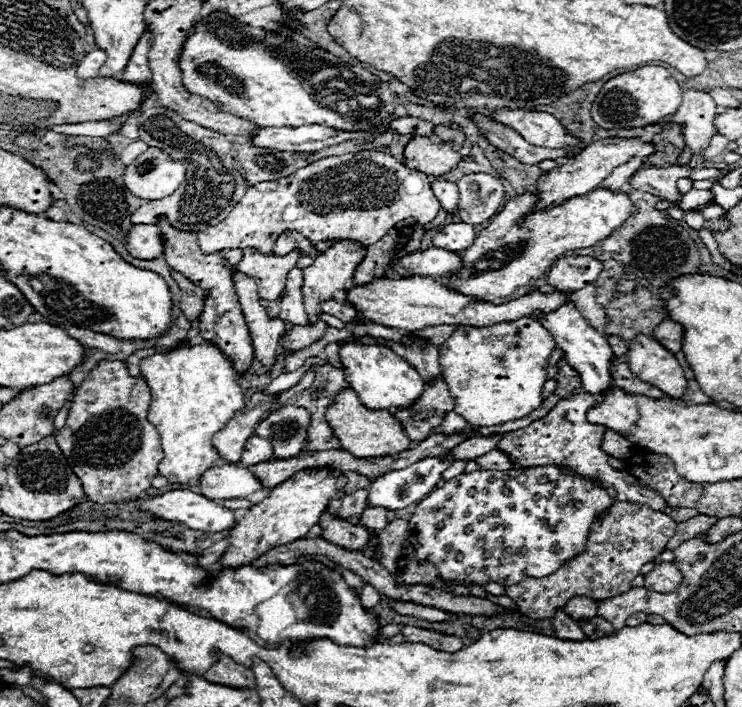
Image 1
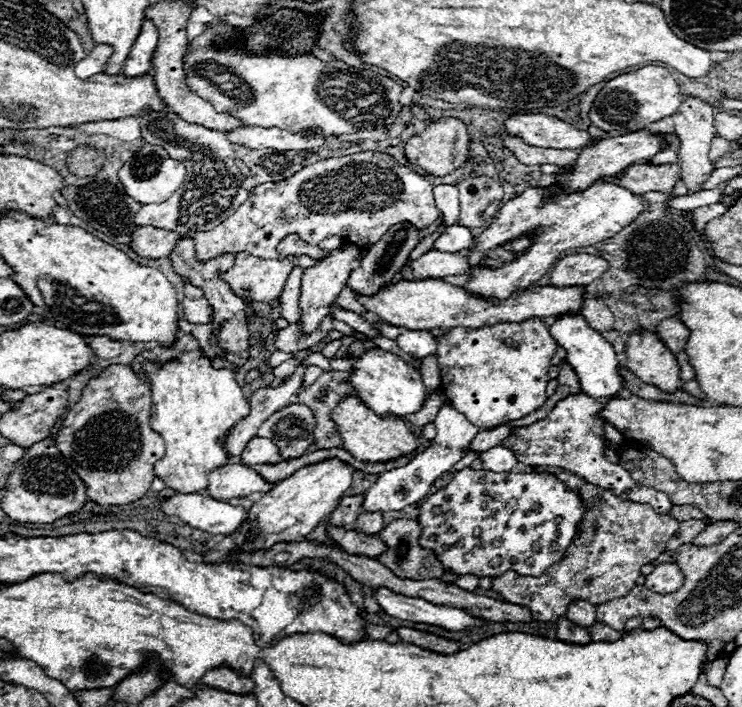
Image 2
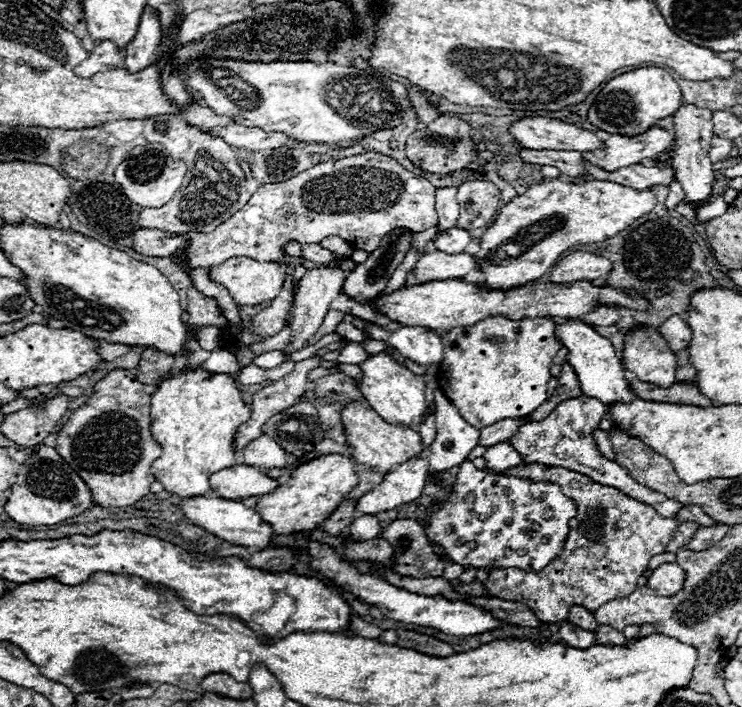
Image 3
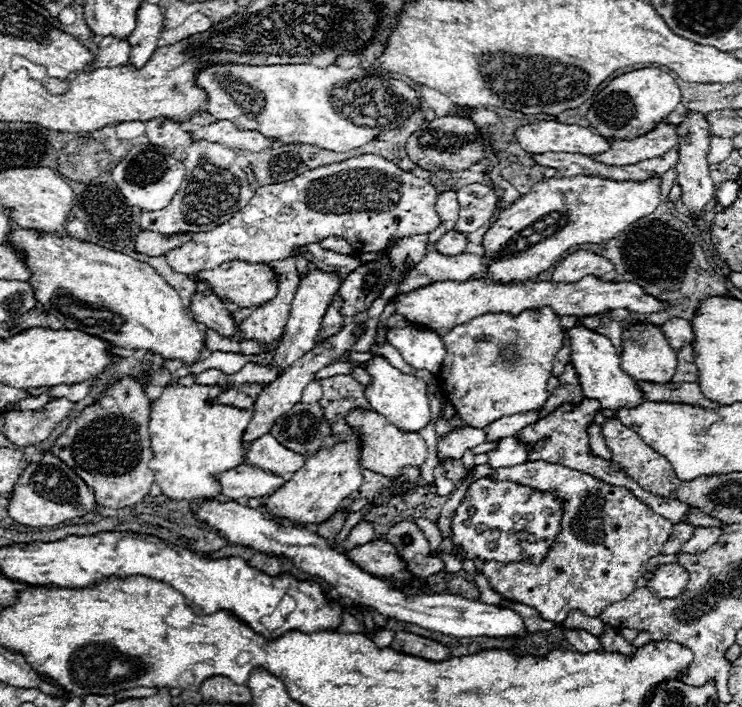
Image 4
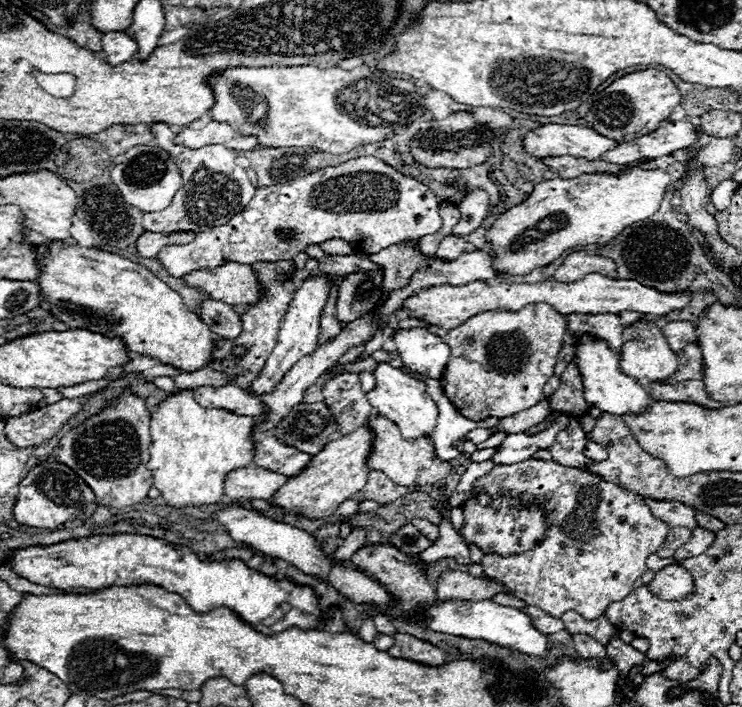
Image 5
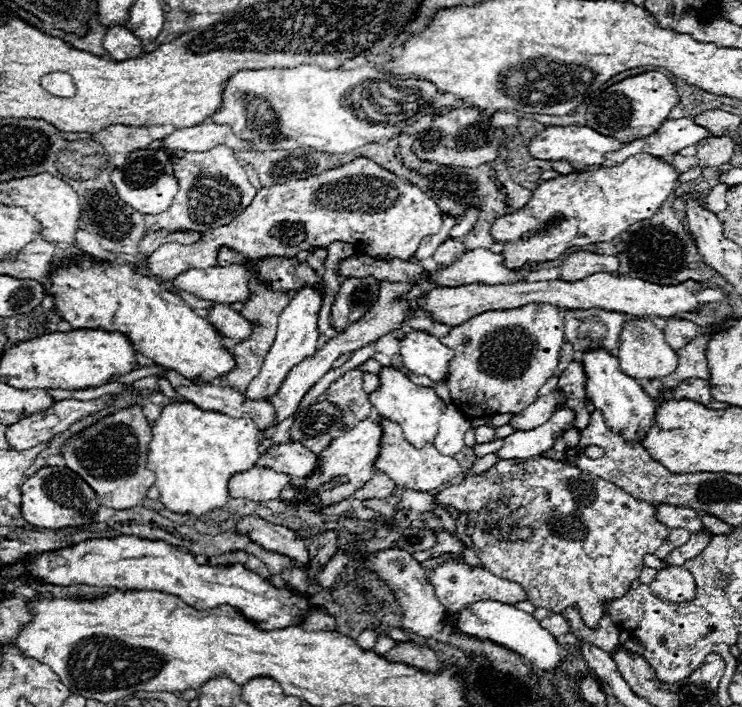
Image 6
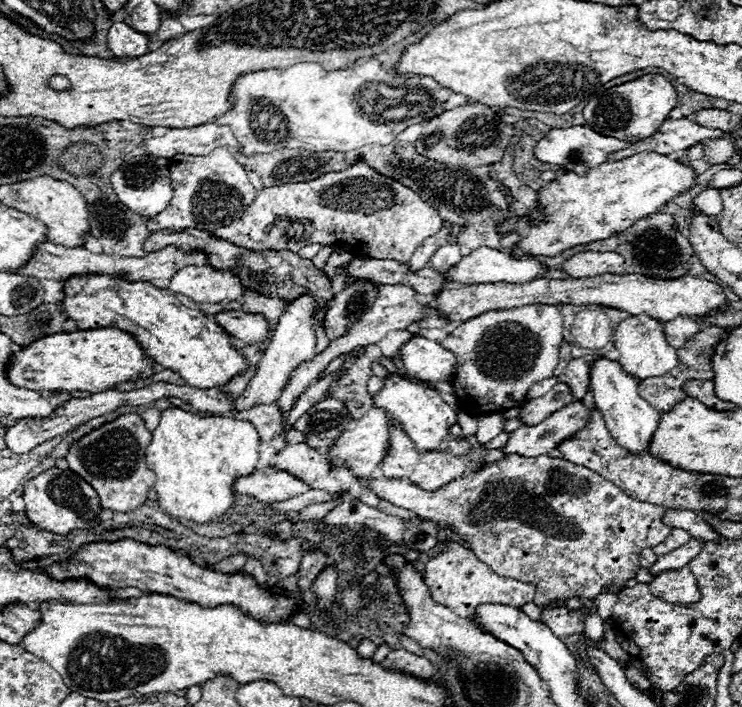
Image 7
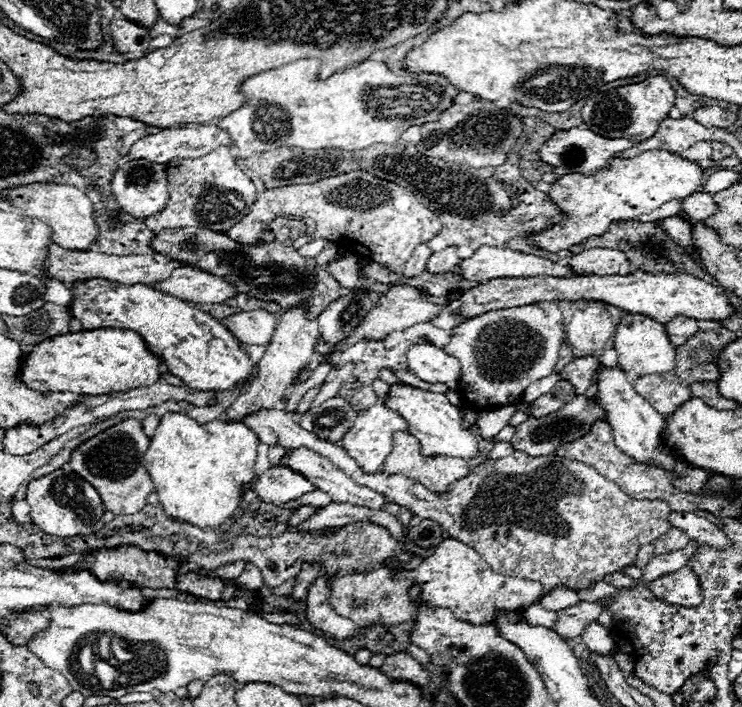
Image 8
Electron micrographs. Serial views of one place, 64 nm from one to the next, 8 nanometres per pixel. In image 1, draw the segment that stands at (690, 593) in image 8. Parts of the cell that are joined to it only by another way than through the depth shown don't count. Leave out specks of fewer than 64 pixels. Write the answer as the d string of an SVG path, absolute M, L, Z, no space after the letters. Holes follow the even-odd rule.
M672 562L656 564L652 572L644 576L644 588L656 590L656 592L672 592L680 586L682 574Z

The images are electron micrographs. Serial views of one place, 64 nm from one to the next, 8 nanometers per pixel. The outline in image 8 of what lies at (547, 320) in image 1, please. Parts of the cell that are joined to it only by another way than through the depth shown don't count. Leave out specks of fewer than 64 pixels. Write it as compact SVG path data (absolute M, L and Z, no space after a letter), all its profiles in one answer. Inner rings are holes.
M600 364L598 372L596 372L596 384L598 384L596 404L600 404L606 412L606 422L612 428L612 436L614 436L616 446L620 450L624 450L628 456L636 458L638 462L652 462L652 464L658 464L666 470L674 470L680 476L674 484L676 488L688 490L688 492L700 492L700 488L704 486L704 482L710 474L706 470L688 466L684 460L678 460L662 444L660 436L662 436L664 426L666 426L664 416L660 412L656 412L648 400L644 400L640 394L634 392L634 386L630 384L626 372L620 370L620 368L608 368L608 366Z

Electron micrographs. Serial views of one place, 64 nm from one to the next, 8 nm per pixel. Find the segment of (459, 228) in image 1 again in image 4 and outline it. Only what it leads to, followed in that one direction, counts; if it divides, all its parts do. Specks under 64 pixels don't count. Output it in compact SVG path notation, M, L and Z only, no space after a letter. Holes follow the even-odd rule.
M450 230L446 232L434 246L440 254L448 254L448 256L456 256L456 254L462 254L464 248L468 244L468 238L462 234L462 232L456 232L456 230Z

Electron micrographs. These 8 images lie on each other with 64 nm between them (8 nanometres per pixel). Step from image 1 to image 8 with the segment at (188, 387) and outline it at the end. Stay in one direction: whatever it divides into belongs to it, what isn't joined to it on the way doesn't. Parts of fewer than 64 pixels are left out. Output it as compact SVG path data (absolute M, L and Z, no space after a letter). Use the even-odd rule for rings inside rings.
M180 412L164 414L150 440L150 448L144 454L144 464L154 480L154 488L158 492L158 500L164 512L172 518L190 522L200 528L222 524L238 508L242 496L242 484L250 482L252 476L256 476L254 464L258 444L260 444L258 436L242 422L212 420L208 424L198 424L194 418Z

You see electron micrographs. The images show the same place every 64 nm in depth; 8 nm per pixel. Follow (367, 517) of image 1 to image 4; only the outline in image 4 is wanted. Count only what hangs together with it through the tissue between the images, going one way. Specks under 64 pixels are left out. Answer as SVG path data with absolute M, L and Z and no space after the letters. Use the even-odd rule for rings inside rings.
M362 520L362 522L358 522L358 524L350 530L350 534L348 534L348 538L342 542L342 548L340 548L340 550L342 550L342 552L348 552L350 548L356 548L356 546L366 544L366 542L370 542L370 540L374 540L374 524Z

